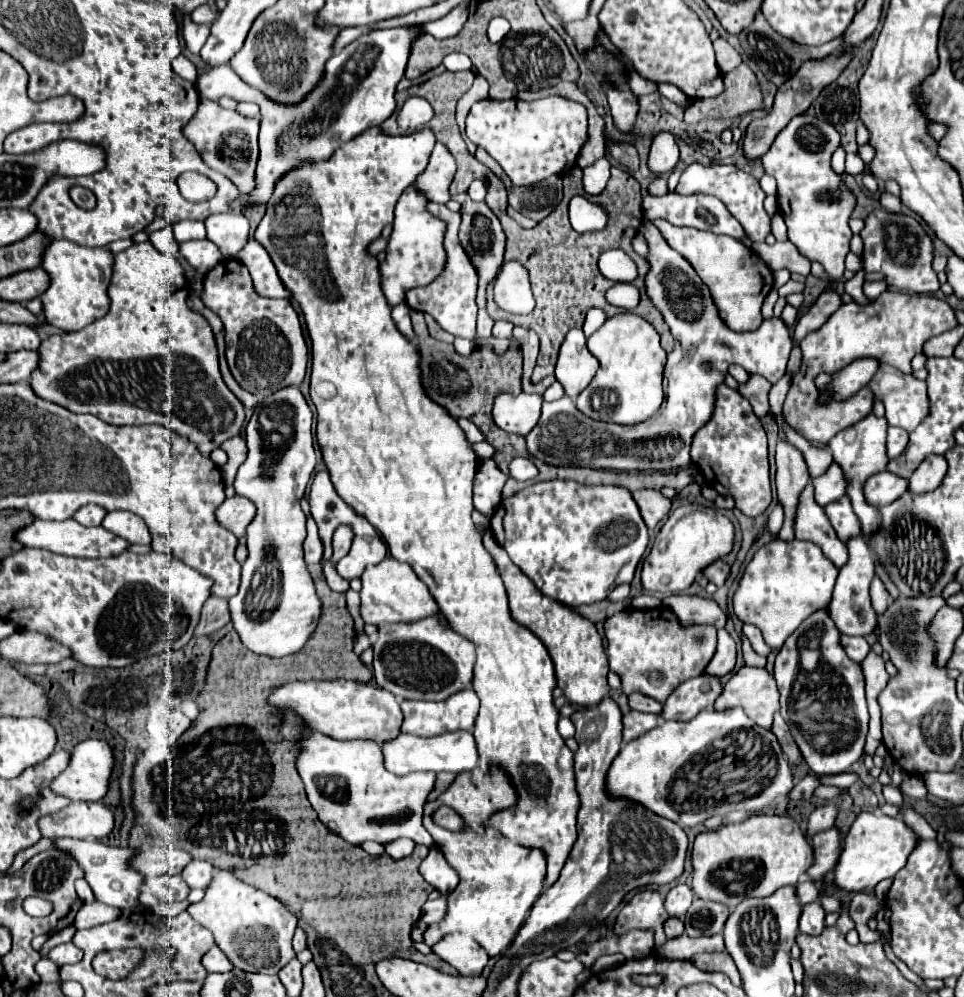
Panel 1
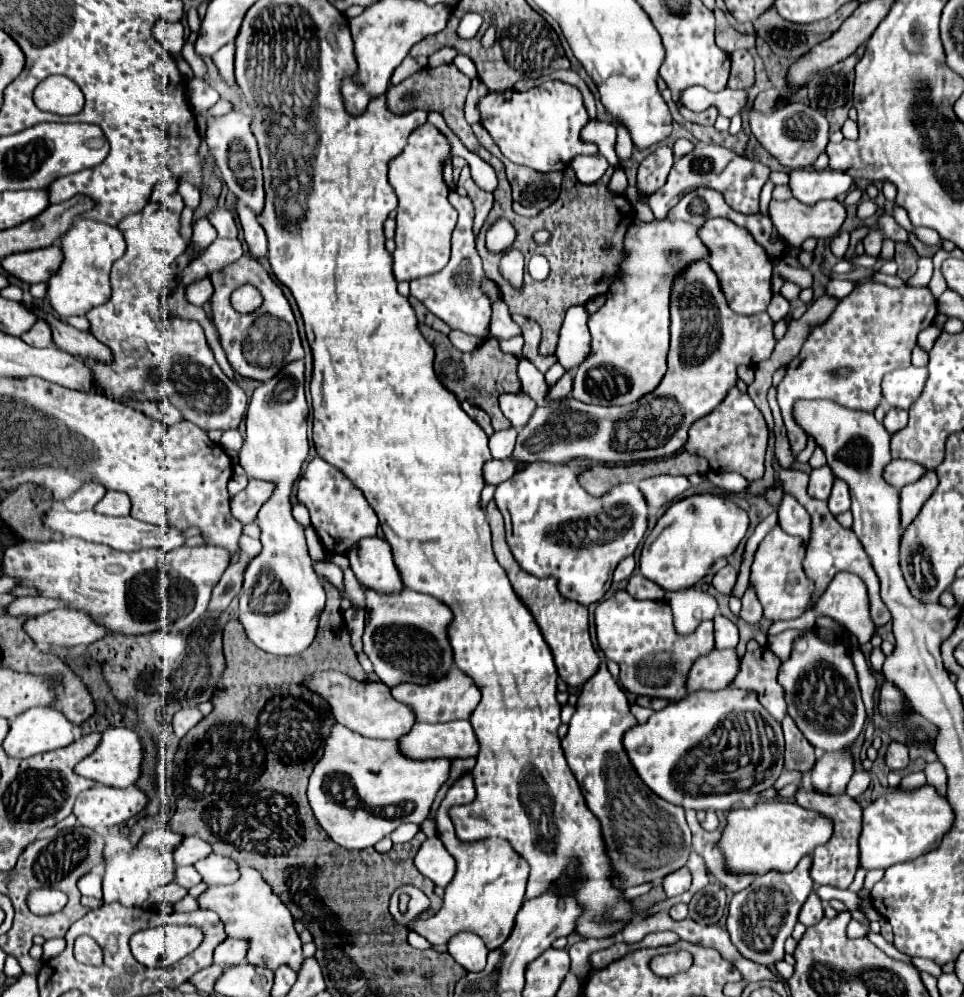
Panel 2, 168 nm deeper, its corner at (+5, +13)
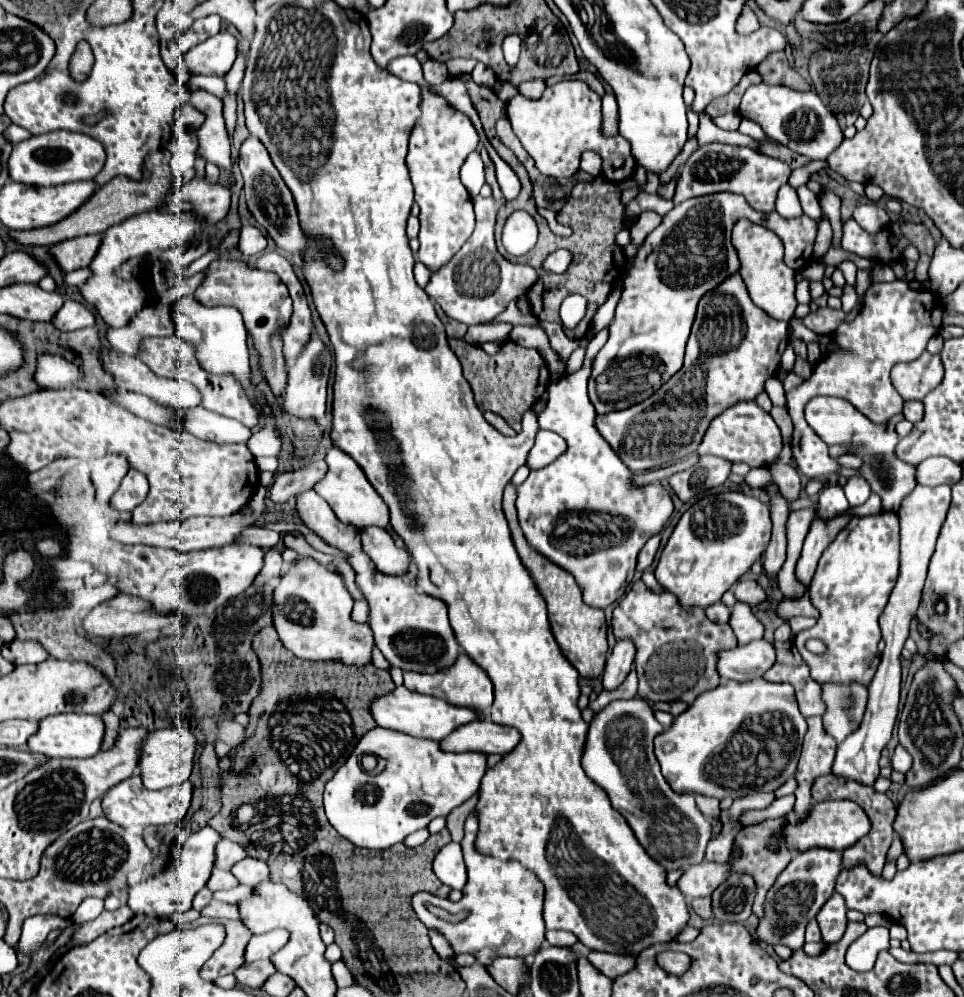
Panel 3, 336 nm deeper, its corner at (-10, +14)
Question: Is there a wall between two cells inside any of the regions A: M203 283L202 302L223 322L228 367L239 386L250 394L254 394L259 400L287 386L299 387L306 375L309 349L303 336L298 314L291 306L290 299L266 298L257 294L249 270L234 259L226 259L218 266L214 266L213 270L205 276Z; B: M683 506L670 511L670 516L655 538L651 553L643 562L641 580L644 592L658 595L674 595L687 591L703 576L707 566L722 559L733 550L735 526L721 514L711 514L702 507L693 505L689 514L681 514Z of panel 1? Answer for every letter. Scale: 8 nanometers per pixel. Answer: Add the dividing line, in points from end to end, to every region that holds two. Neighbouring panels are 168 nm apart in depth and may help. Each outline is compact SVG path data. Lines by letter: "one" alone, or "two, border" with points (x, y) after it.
A: one
B: one

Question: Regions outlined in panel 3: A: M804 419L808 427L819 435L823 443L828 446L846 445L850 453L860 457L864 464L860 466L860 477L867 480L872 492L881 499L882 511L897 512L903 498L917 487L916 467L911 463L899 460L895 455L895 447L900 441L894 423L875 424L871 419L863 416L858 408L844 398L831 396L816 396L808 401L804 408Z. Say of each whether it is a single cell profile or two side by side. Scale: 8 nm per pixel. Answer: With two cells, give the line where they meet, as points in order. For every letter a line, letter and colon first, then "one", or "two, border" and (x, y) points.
A: one

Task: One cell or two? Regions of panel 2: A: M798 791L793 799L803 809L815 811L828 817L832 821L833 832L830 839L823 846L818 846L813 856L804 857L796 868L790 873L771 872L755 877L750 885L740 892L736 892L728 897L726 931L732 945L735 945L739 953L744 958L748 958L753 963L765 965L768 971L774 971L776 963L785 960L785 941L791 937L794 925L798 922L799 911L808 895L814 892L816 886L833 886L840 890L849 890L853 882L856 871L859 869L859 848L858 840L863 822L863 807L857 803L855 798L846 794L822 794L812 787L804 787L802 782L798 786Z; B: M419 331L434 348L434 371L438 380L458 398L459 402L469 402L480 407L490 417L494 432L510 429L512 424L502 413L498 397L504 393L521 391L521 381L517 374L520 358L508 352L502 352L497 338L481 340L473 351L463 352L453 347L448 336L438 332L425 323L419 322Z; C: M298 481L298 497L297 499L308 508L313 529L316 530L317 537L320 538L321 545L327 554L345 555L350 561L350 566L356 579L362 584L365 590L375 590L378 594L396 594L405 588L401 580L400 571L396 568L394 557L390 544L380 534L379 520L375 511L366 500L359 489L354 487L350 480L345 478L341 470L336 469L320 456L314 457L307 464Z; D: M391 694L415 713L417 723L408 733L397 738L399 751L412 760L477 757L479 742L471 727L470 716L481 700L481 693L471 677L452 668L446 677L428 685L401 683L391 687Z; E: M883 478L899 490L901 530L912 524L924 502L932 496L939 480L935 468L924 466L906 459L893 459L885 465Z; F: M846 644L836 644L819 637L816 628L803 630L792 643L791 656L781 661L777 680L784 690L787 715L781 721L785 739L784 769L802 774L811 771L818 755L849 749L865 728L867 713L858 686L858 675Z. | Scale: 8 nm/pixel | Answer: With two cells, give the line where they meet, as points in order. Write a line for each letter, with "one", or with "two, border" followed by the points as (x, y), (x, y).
A: two, border (812, 856), (808, 873), (816, 885)
B: one
C: two, border (380, 534), (360, 538), (347, 551), (346, 555)
D: two, border (469, 720), (457, 719), (434, 723), (417, 722)
E: two, border (926, 468), (921, 476), (898, 489)
F: two, border (787, 715), (793, 720), (801, 734), (819, 753)

